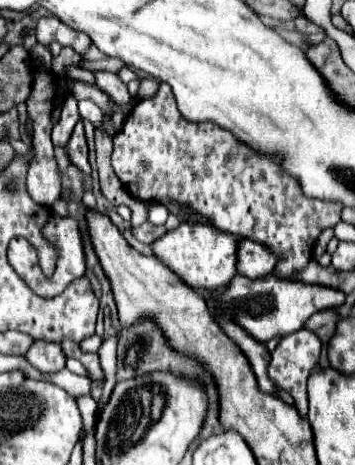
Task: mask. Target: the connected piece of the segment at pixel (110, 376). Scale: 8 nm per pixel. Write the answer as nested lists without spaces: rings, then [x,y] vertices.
[[[111,336],[100,347],[98,355],[102,361],[102,369],[104,369],[105,382],[103,386],[103,394],[98,403],[98,411],[104,407],[110,398],[114,386],[116,385],[116,351],[118,339],[116,336]]]

